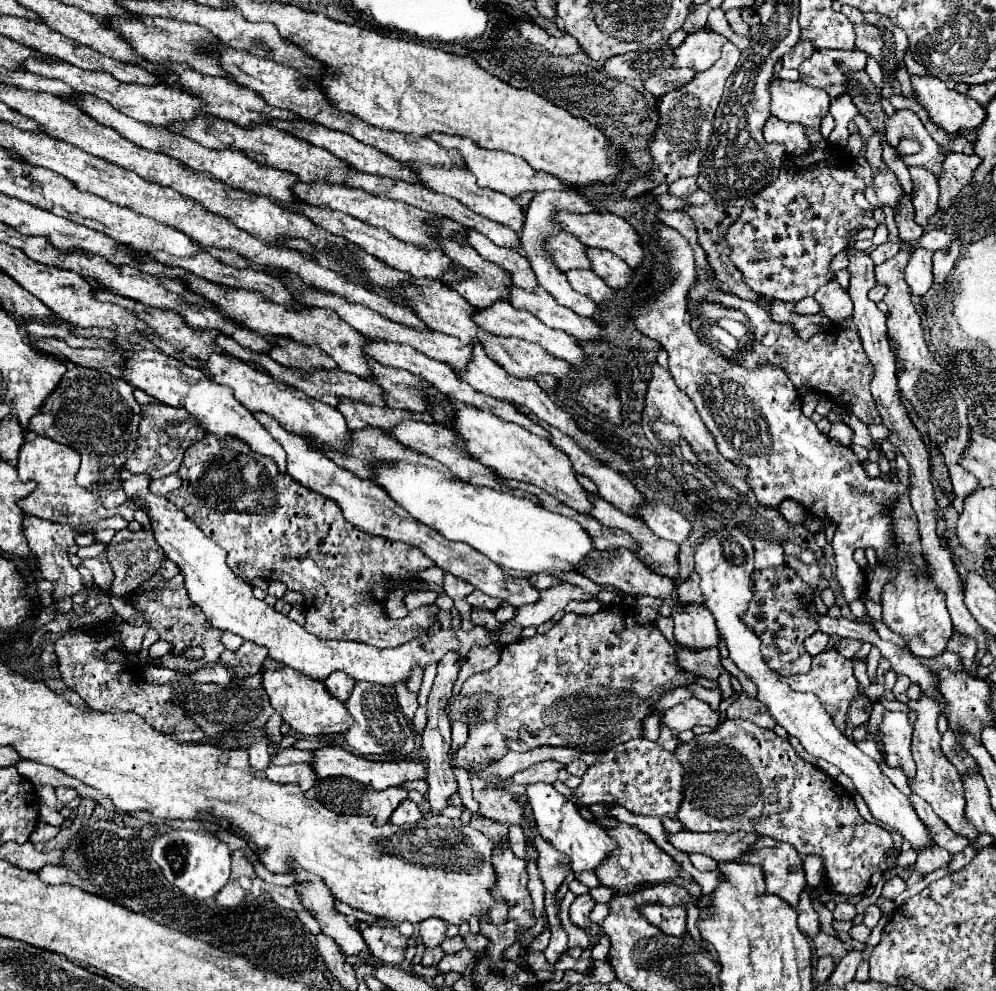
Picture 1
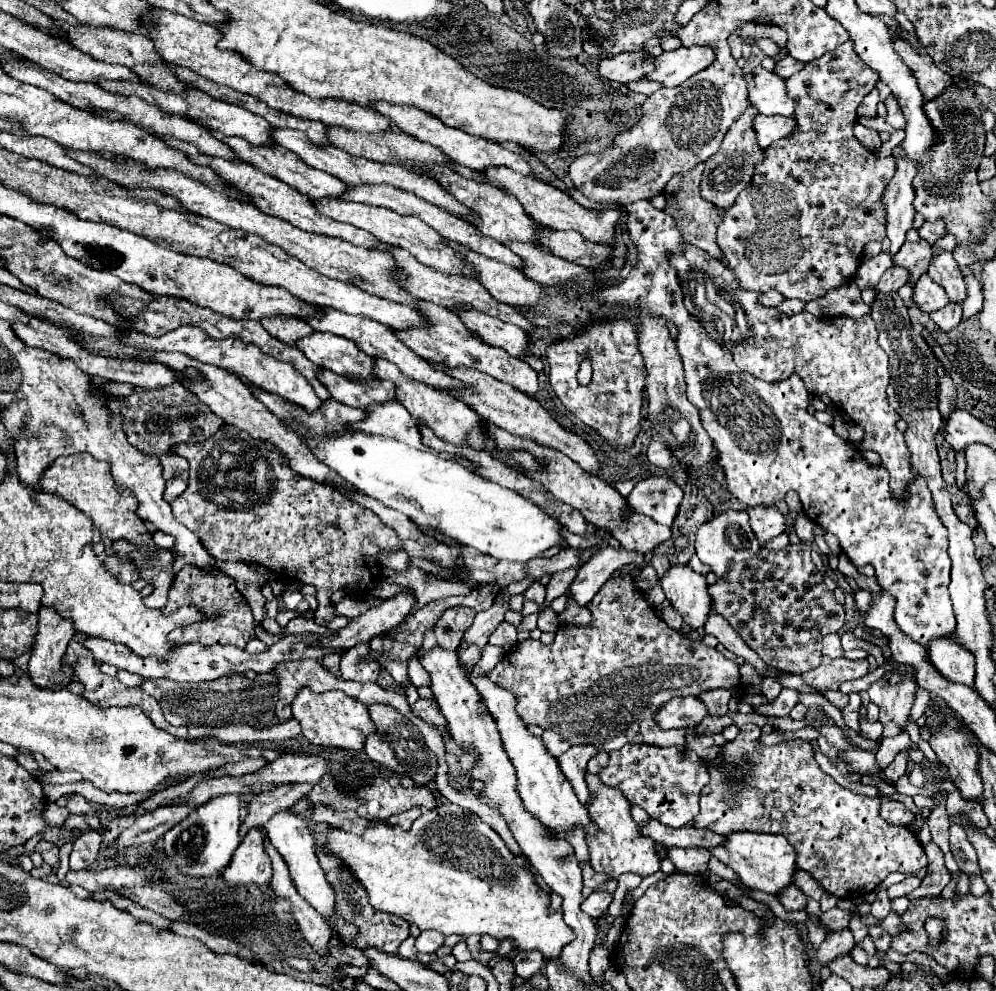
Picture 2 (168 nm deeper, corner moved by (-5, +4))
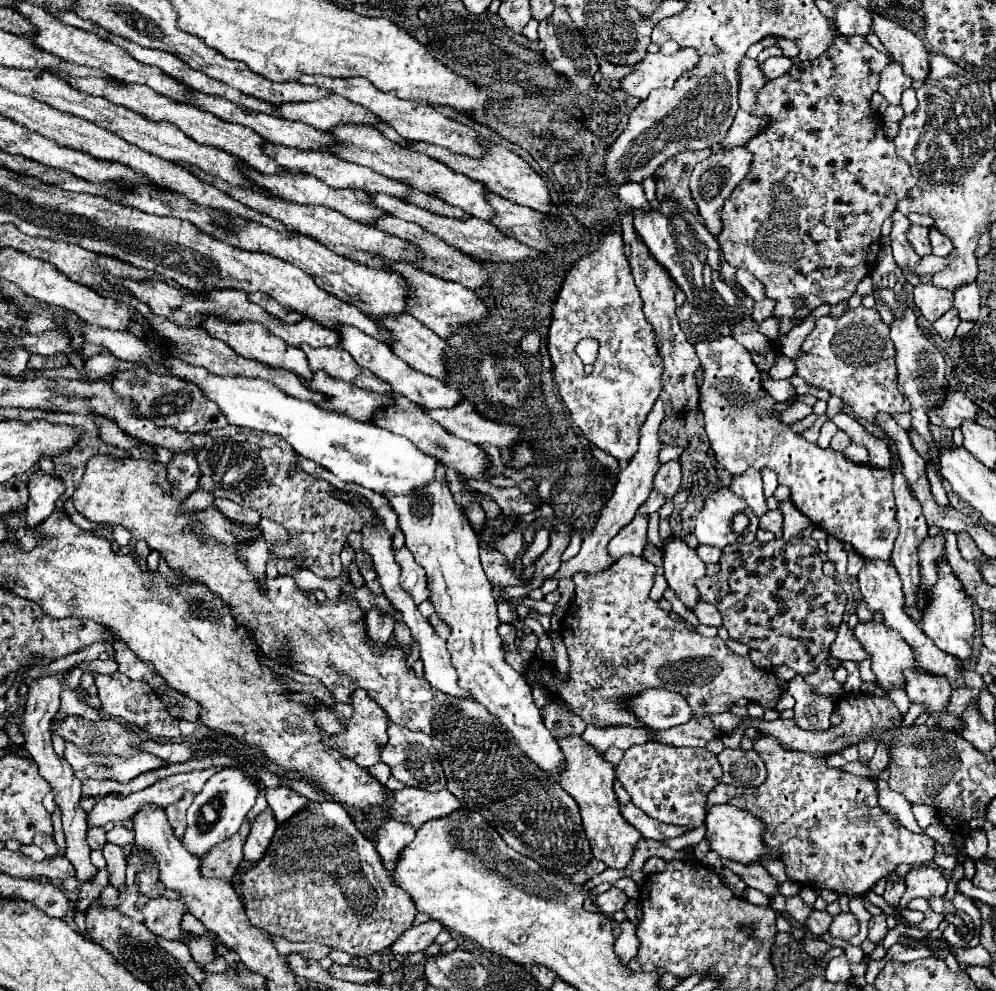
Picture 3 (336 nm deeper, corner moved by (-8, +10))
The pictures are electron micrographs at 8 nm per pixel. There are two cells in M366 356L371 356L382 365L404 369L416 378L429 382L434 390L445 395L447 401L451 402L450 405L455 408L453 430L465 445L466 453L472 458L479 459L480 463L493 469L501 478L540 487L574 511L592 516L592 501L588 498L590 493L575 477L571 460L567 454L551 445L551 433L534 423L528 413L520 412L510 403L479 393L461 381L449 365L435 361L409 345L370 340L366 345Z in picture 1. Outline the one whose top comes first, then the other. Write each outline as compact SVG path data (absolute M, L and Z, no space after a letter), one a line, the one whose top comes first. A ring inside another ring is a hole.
M377 339L370 340L370 343L366 345L366 356L371 356L372 359L382 363L382 365L404 369L404 371L408 371L412 373L412 375L415 375L416 378L420 378L424 382L429 382L434 390L445 395L449 402L454 401L457 403L471 404L472 407L480 408L482 411L488 411L495 415L495 417L503 419L503 421L515 423L515 425L527 429L527 431L534 433L534 435L550 440L551 433L549 433L547 429L541 427L541 425L534 423L532 417L529 417L528 413L520 412L518 408L512 407L510 403L499 401L498 399L493 399L493 397L479 393L479 391L476 391L476 389L473 389L473 387L461 381L456 371L453 371L449 365L440 361L435 361L435 359L431 359L423 355L423 353L415 351L415 348L409 347L409 345L388 343Z
M451 401L450 405L455 408L453 430L465 445L468 455L479 459L480 463L493 469L501 478L540 487L574 511L592 516L589 491L575 477L575 471L567 454L552 446L550 440L534 435L515 423L503 421L488 411L472 407L471 404Z

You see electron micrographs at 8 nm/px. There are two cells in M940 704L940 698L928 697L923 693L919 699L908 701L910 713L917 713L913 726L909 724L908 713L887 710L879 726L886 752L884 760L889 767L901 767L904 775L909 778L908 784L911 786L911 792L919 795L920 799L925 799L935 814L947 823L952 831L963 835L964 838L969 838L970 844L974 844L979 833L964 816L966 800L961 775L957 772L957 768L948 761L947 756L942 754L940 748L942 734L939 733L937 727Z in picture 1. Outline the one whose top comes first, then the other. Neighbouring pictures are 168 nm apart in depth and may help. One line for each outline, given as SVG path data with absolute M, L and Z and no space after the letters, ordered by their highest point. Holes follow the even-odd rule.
M921 693L919 699L910 700L907 702L911 714L917 713L917 719L913 723L912 747L913 756L916 764L915 777L908 779L911 792L919 795L920 799L925 799L935 811L935 814L940 817L944 823L951 827L952 831L963 835L964 838L970 839L970 844L974 844L978 839L979 833L968 823L964 816L966 800L964 797L963 781L957 768L948 761L947 756L942 754L940 741L942 734L939 733L937 720L940 716L940 698L928 697Z
M888 711L883 716L879 730L885 749L884 760L889 767L901 767L904 775L915 777L916 764L913 756L913 727L909 724L908 713Z

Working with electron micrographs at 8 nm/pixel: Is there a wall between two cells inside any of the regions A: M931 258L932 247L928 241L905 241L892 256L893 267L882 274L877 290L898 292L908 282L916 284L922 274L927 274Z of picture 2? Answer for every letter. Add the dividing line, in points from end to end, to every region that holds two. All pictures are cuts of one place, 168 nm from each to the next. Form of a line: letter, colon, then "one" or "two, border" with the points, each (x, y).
A: two, border (893, 265), (904, 267), (908, 271), (909, 281)

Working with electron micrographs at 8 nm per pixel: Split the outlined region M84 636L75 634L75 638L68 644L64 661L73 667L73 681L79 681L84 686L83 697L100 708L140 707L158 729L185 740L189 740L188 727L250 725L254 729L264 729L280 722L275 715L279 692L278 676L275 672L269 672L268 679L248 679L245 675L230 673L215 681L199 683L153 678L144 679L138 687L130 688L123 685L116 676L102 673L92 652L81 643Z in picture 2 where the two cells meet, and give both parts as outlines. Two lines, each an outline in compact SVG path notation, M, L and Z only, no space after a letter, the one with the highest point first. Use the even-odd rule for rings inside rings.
M77 633L75 638L72 638L68 648L64 654L64 661L73 667L73 681L79 681L82 686L84 686L84 695L88 701L98 705L100 708L109 707L140 707L142 712L150 718L151 722L158 727L158 729L163 729L167 733L172 734L177 739L189 740L187 728L183 726L172 726L166 721L166 718L160 710L160 705L157 703L156 699L153 699L151 695L147 695L144 691L140 690L140 687L127 687L123 685L116 676L108 676L102 673L102 671L96 665L96 660L92 656L92 652L89 649L85 649L81 640L85 635Z
M275 672L268 673L268 679L248 679L245 675L230 673L215 681L180 682L165 678L144 679L139 685L140 690L151 695L160 705L160 710L169 725L188 727L226 727L227 725L250 725L254 729L272 727L280 722L275 715L275 705L279 692L278 676Z

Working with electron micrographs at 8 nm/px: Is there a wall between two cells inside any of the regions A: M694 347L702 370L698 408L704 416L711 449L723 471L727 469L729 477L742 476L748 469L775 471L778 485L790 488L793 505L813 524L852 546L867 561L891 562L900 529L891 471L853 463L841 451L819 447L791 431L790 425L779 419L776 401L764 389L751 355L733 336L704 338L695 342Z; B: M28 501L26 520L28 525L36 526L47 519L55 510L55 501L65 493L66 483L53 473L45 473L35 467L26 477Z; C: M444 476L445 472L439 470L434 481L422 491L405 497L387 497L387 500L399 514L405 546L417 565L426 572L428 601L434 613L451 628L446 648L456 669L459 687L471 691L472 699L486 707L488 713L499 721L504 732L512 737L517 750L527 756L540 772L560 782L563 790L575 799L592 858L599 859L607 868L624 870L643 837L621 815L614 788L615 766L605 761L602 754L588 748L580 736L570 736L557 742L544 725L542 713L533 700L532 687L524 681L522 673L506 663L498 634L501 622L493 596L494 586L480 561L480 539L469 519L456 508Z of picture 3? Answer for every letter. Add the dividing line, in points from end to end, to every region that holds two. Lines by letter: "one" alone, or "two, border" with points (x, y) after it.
A: one
B: one
C: two, border (558, 742), (564, 757), (560, 781)

